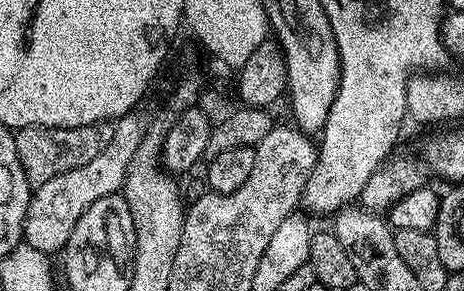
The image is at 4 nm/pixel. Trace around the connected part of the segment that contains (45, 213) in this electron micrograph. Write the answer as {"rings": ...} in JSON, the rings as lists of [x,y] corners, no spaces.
{"rings":[[[139,112],[125,115],[114,123],[113,140],[109,140],[109,148],[104,148],[101,151],[101,156],[89,160],[89,164],[85,164],[81,168],[73,168],[73,172],[61,172],[61,176],[53,176],[53,180],[45,180],[45,184],[34,187],[23,225],[23,242],[48,256],[54,255],[54,250],[55,253],[62,251],[69,240],[69,236],[73,236],[73,228],[77,228],[77,222],[81,220],[81,216],[85,216],[88,208],[97,200],[122,191],[129,164],[133,164],[133,152],[137,152],[141,140],[147,135],[148,125],[148,119],[143,119]]]}

